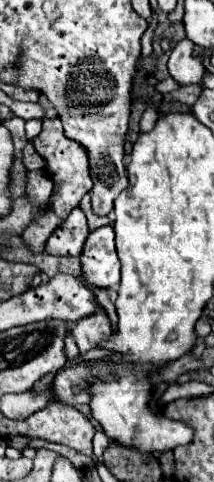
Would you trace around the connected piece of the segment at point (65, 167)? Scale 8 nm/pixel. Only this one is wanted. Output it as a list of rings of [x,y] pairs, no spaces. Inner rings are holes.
[[[46,119],[42,123],[40,135],[34,137],[32,143],[48,167],[48,177],[52,177],[52,181],[54,181],[52,209],[58,217],[66,219],[68,213],[72,211],[72,207],[76,207],[80,203],[80,199],[92,189],[92,179],[90,179],[90,171],[88,171],[88,155],[86,155],[84,147],[78,147],[76,143],[66,139],[60,119]]]

